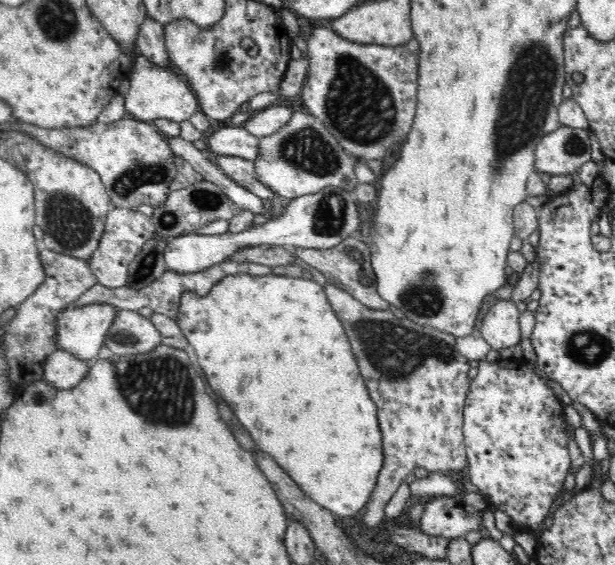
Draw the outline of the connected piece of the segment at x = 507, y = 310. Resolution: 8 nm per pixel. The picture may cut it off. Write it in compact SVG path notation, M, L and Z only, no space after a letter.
M499 299L482 317L479 332L494 351L520 344L519 312L511 299Z

